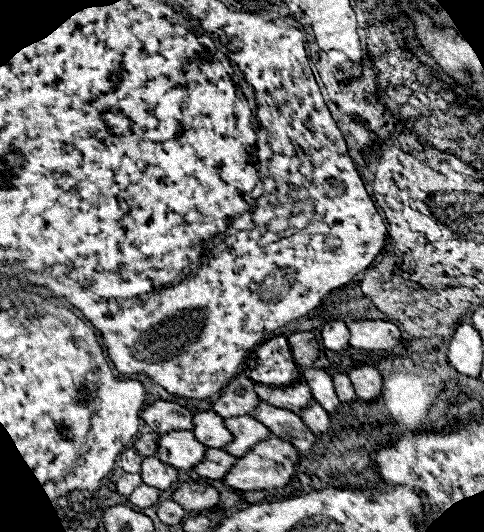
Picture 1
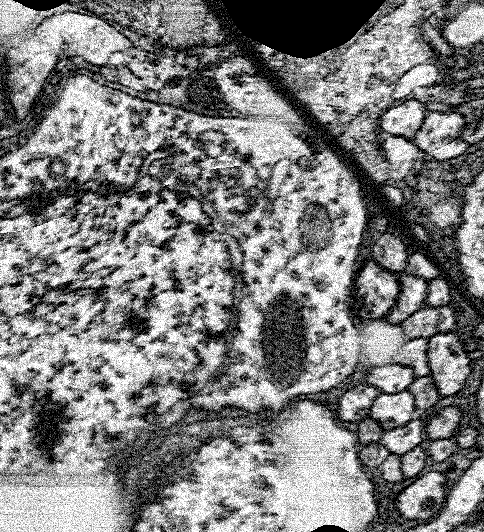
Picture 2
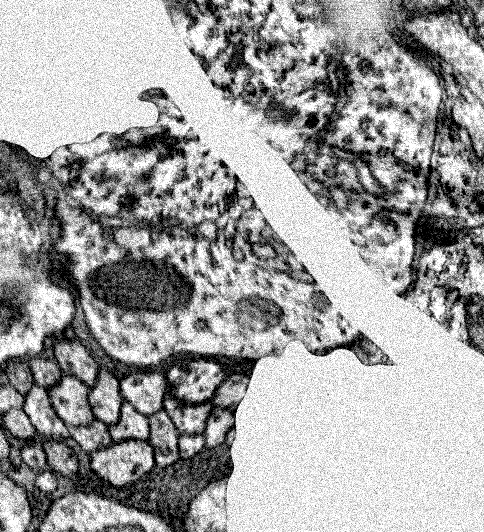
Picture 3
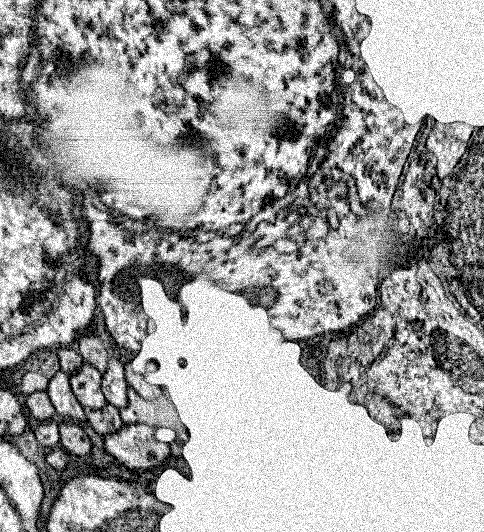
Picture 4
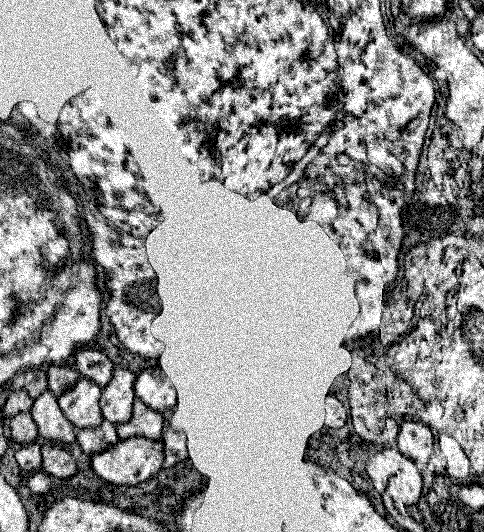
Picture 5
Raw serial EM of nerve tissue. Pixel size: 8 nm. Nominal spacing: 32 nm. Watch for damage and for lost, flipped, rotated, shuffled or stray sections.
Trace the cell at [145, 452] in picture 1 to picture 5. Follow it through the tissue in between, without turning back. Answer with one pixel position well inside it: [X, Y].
[61, 377]

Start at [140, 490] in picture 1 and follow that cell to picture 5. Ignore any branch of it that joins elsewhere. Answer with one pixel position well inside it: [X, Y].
[24, 431]

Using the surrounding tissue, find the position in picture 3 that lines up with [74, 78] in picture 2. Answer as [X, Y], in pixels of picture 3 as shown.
[437, 84]

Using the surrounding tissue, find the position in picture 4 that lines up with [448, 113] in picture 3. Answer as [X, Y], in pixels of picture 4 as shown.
[423, 141]

